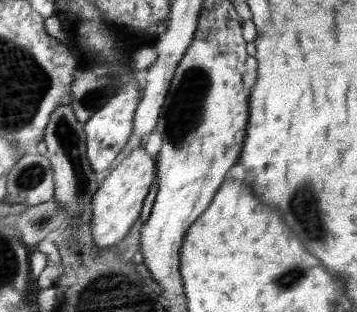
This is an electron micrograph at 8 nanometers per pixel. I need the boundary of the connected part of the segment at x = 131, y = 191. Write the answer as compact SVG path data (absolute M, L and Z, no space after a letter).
M144 145L136 148L124 161L116 163L114 169L103 179L103 184L93 197L91 234L96 246L110 247L122 241L134 227L144 197L151 191L156 171L156 161L144 153Z

